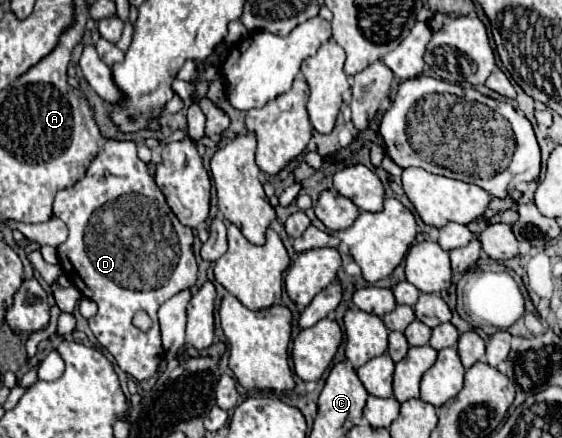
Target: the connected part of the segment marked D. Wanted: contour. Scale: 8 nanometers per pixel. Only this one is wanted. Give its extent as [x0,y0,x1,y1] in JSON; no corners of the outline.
[53,138,197,382]

